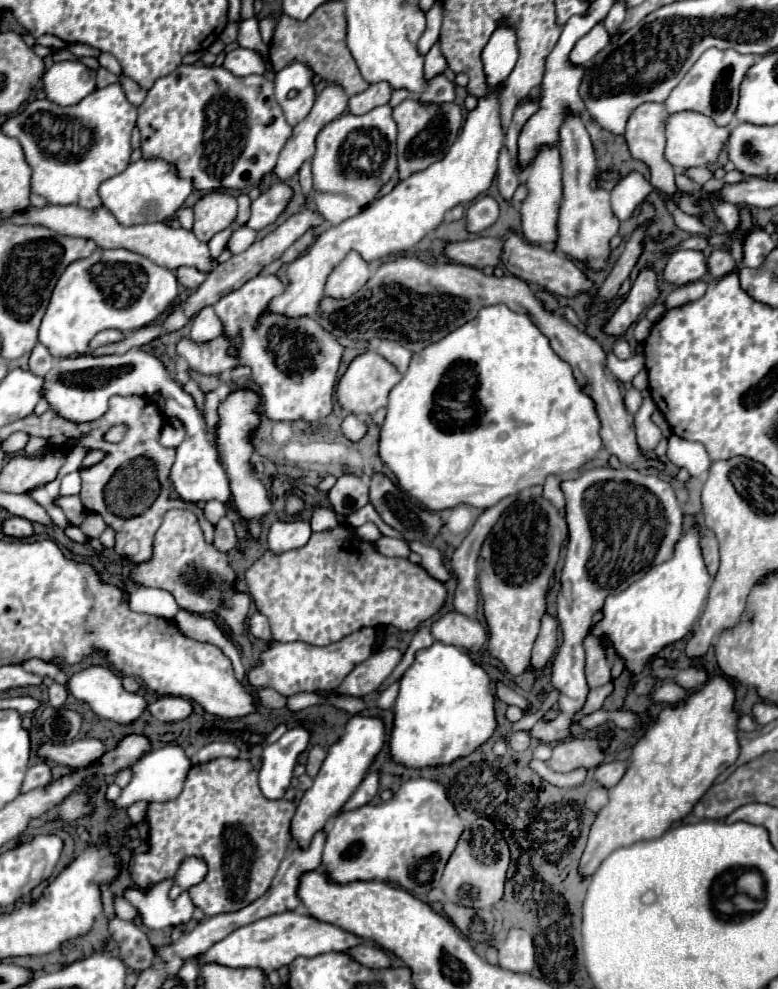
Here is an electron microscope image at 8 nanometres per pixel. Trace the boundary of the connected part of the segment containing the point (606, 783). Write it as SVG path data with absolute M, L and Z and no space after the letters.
M612 761L612 763L602 763L594 769L594 781L596 785L602 785L606 789L618 785L622 775L626 773L626 763L622 761Z

